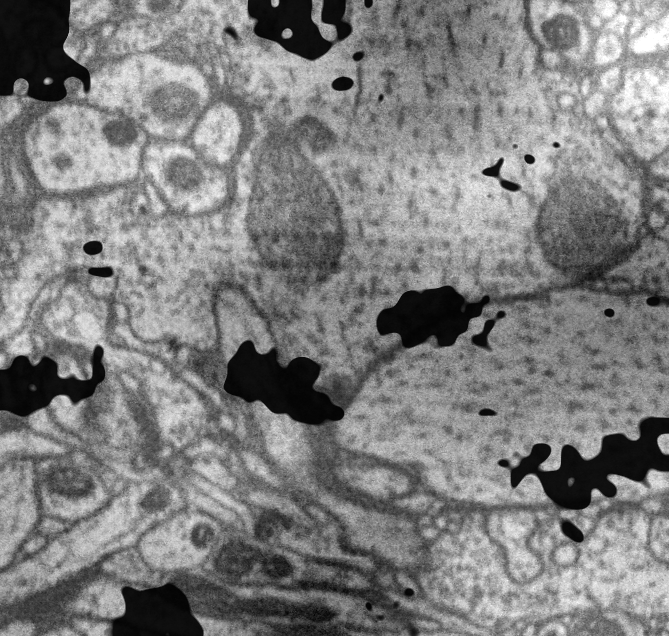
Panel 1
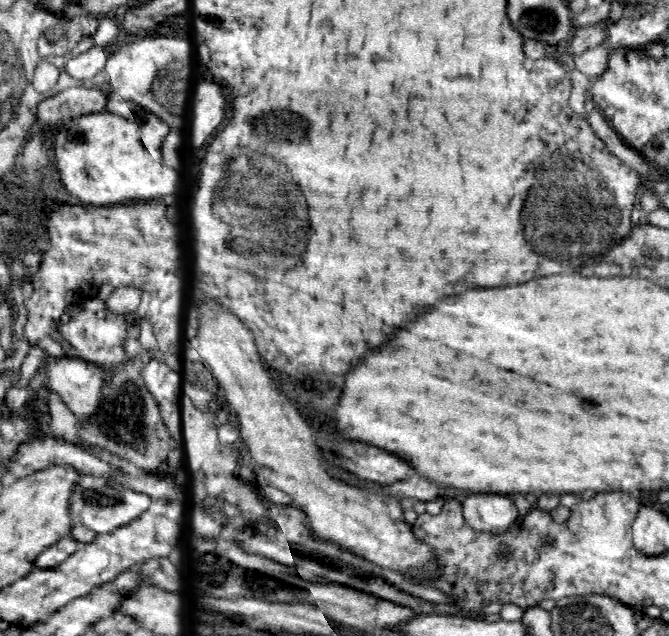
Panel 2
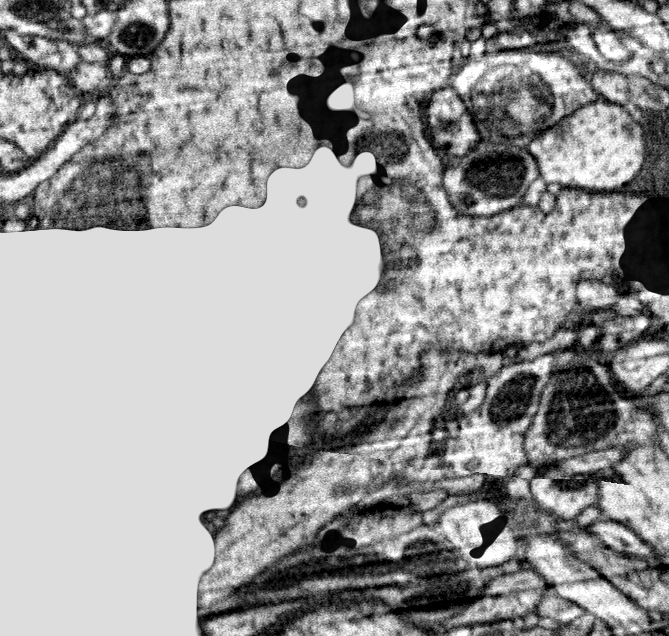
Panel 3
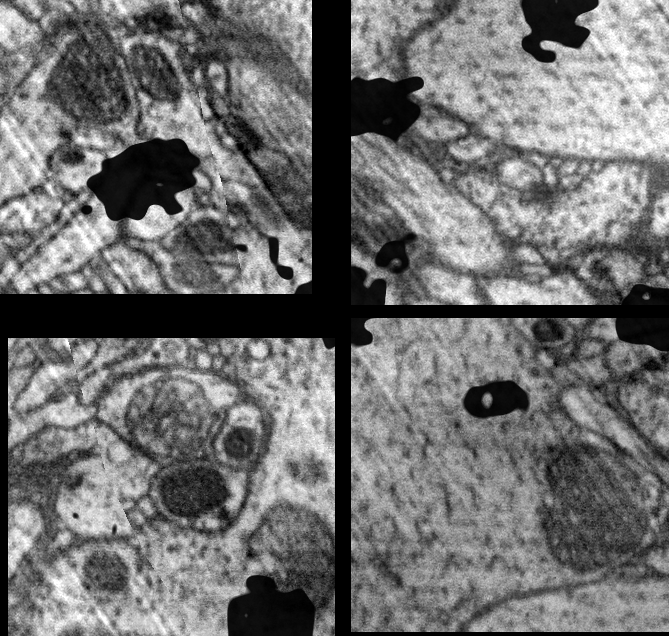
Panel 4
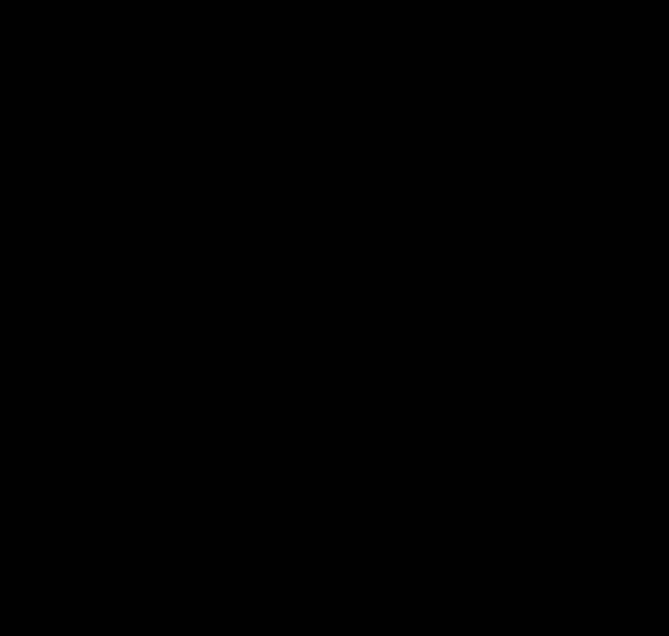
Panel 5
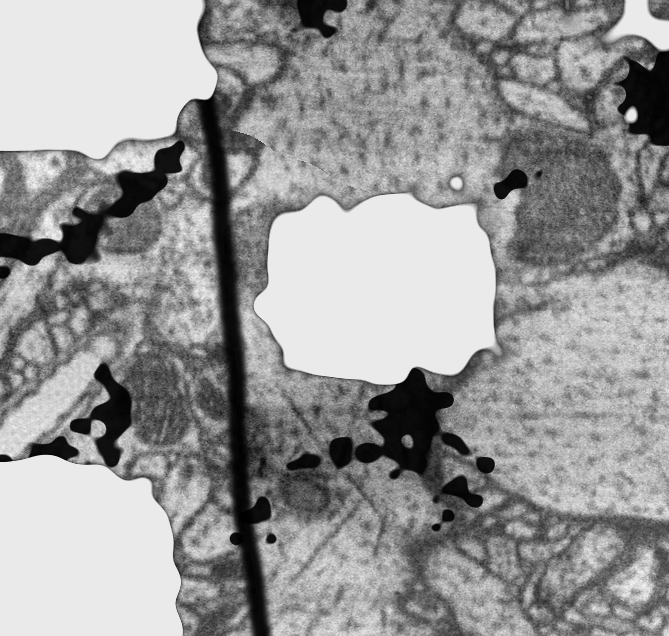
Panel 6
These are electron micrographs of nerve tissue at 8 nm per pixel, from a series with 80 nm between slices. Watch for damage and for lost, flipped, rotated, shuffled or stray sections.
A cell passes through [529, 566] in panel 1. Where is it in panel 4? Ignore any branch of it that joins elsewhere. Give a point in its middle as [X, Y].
[517, 175]

